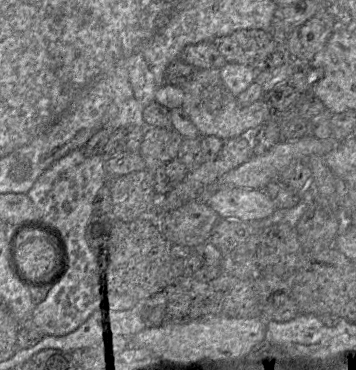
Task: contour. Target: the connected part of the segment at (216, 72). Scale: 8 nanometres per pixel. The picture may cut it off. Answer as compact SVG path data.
M196 69L191 78L180 86L183 90L181 109L197 128L200 137L217 136L228 140L256 131L269 116L269 106L258 100L248 106L240 106L237 97L223 83L220 69Z

